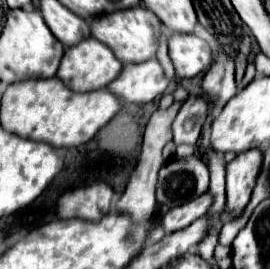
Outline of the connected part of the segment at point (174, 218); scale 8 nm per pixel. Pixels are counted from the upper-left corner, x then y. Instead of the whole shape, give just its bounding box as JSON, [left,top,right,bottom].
[162,193,212,233]

